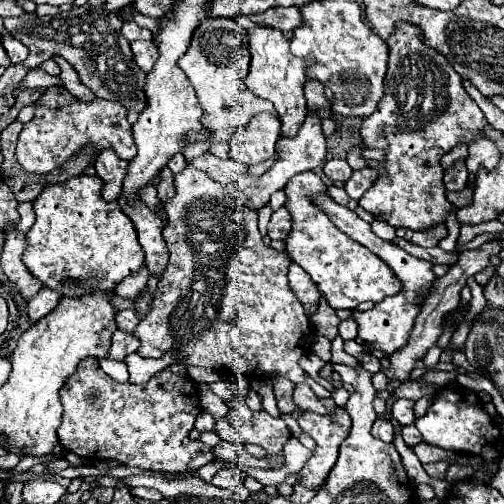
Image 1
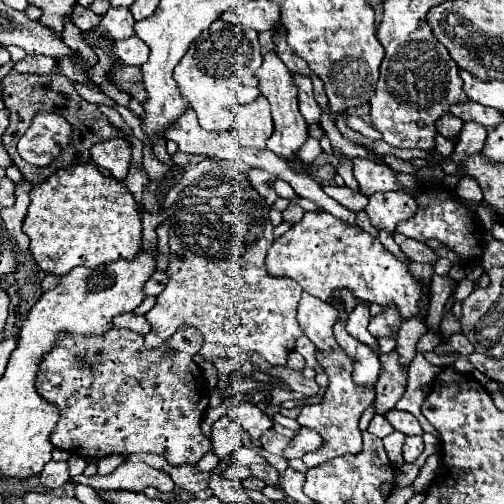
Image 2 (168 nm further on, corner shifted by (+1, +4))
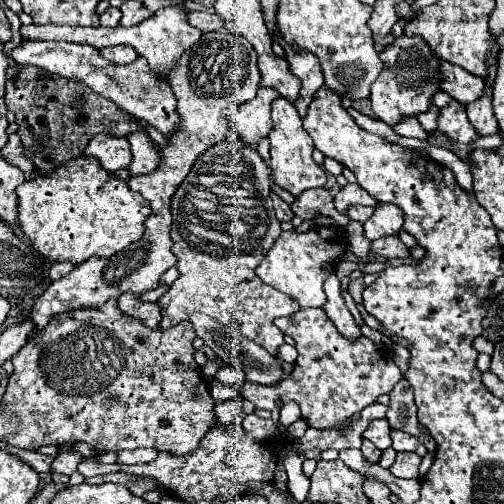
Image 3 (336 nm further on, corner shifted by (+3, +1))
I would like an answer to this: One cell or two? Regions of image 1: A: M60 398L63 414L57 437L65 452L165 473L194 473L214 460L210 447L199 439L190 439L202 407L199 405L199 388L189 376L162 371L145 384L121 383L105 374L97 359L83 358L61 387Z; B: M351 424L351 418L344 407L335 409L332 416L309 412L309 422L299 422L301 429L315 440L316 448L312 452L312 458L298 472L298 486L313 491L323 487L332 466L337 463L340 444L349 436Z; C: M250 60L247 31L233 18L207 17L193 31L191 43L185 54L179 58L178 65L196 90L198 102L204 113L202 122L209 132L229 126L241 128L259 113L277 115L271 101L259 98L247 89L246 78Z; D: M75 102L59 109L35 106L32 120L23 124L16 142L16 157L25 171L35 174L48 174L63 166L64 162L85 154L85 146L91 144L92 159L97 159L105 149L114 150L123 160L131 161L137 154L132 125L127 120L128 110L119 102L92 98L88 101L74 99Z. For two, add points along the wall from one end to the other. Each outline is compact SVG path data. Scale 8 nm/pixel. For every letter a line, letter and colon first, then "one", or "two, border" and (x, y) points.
A: one
B: one
C: one
D: one

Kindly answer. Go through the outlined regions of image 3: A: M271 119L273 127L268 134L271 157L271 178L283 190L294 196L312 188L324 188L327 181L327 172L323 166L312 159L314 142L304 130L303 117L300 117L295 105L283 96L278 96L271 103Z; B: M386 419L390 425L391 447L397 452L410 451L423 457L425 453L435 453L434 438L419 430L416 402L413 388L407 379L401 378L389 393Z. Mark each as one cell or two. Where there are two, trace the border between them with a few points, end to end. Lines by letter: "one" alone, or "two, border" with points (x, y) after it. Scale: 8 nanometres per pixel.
A: one
B: two, border (391, 428), (400, 428), (414, 434), (423, 443), (427, 451)

